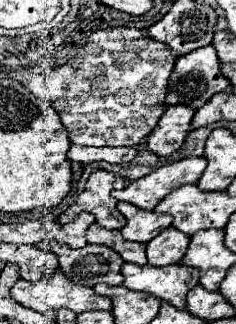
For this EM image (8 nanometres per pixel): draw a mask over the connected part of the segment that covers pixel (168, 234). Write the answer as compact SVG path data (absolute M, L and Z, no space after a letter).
M168 227L160 235L156 235L148 245L146 245L146 255L148 255L148 265L154 267L164 267L164 265L174 265L180 263L188 249L188 235L182 235L178 229Z

